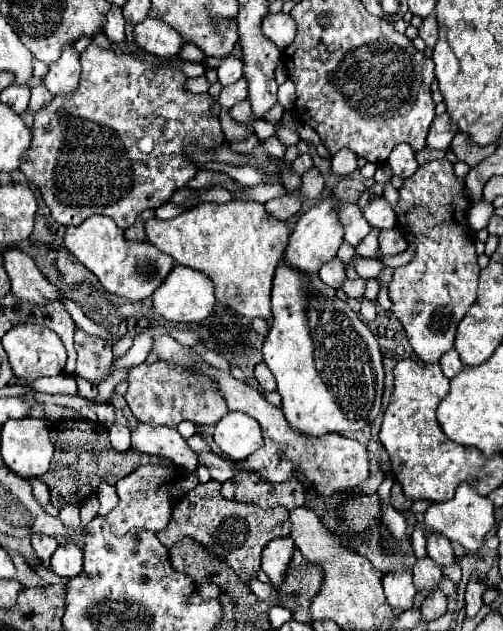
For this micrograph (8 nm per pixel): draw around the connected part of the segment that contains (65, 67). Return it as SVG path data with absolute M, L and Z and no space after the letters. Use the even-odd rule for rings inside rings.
M67 44L61 52L61 58L49 66L49 72L43 78L43 84L53 94L69 96L73 94L77 82L79 82L81 66L79 66L79 52L75 50L75 44Z

